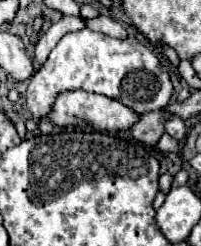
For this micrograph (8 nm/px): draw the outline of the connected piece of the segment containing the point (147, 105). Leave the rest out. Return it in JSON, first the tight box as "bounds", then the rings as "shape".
{"bounds":[26,29,172,119],"shape":[[[82,29],[80,33],[66,33],[58,41],[42,69],[30,77],[26,107],[34,119],[48,117],[56,103],[56,97],[64,91],[74,89],[94,91],[110,99],[118,99],[140,115],[162,109],[172,97],[172,81],[160,59],[146,45],[142,45],[136,37],[114,39],[90,29]]]}

